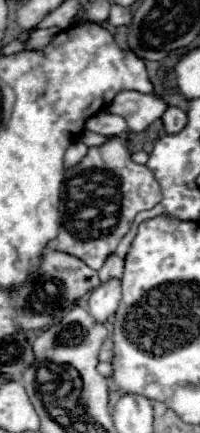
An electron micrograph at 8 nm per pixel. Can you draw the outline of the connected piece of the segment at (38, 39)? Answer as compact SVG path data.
M47 28L47 30L35 30L31 36L29 36L29 42L27 42L27 48L29 50L41 50L45 48L53 36L59 32L59 28Z

